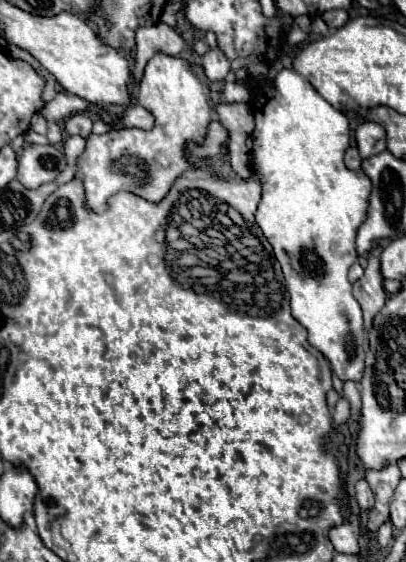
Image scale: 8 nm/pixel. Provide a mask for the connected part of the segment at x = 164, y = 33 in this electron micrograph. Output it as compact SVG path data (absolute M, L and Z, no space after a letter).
M156 23L156 25L148 25L148 27L140 27L136 31L136 63L134 63L134 81L140 81L144 65L148 63L148 59L162 51L168 55L180 55L182 51L192 49L198 55L204 55L204 51L208 49L206 43L202 39L194 41L194 45L190 47L186 43L186 39L170 25L166 23Z

